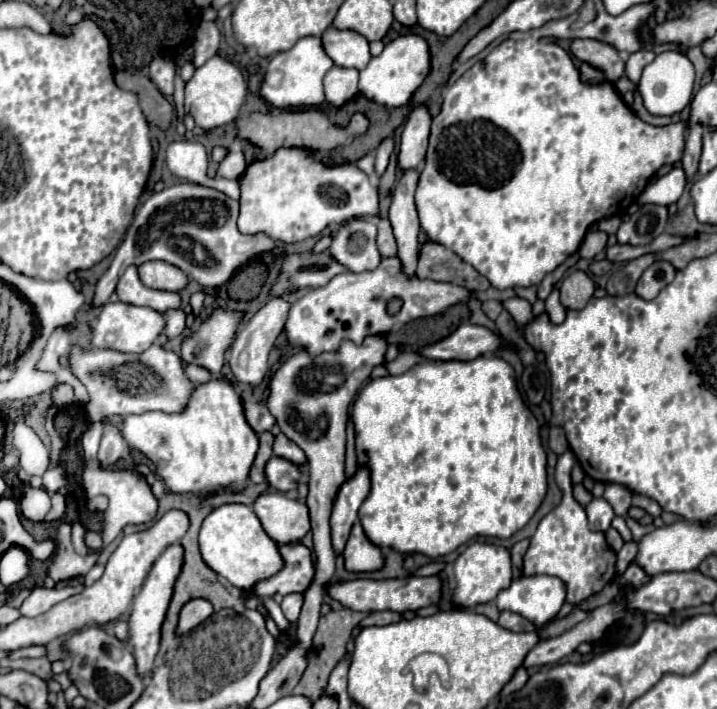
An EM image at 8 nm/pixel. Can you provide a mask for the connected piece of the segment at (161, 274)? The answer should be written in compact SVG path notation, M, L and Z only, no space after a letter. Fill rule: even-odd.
M161 260L141 264L137 270L139 270L141 282L143 282L147 288L179 292L181 288L187 286L187 276L185 276L179 268L175 268L175 266L171 266L171 264L163 264Z

